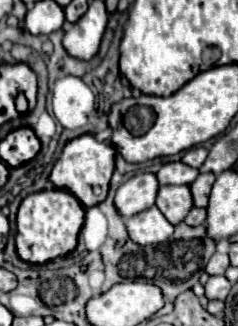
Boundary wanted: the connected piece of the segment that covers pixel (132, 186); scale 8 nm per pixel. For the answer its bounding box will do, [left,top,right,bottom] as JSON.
[114,174,158,218]

